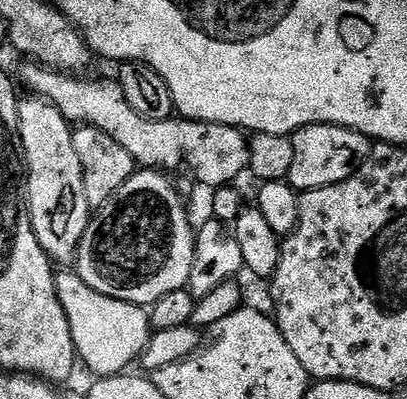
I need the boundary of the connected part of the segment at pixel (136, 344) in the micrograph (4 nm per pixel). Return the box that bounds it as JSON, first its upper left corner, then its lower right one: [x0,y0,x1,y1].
[54,272,150,376]

